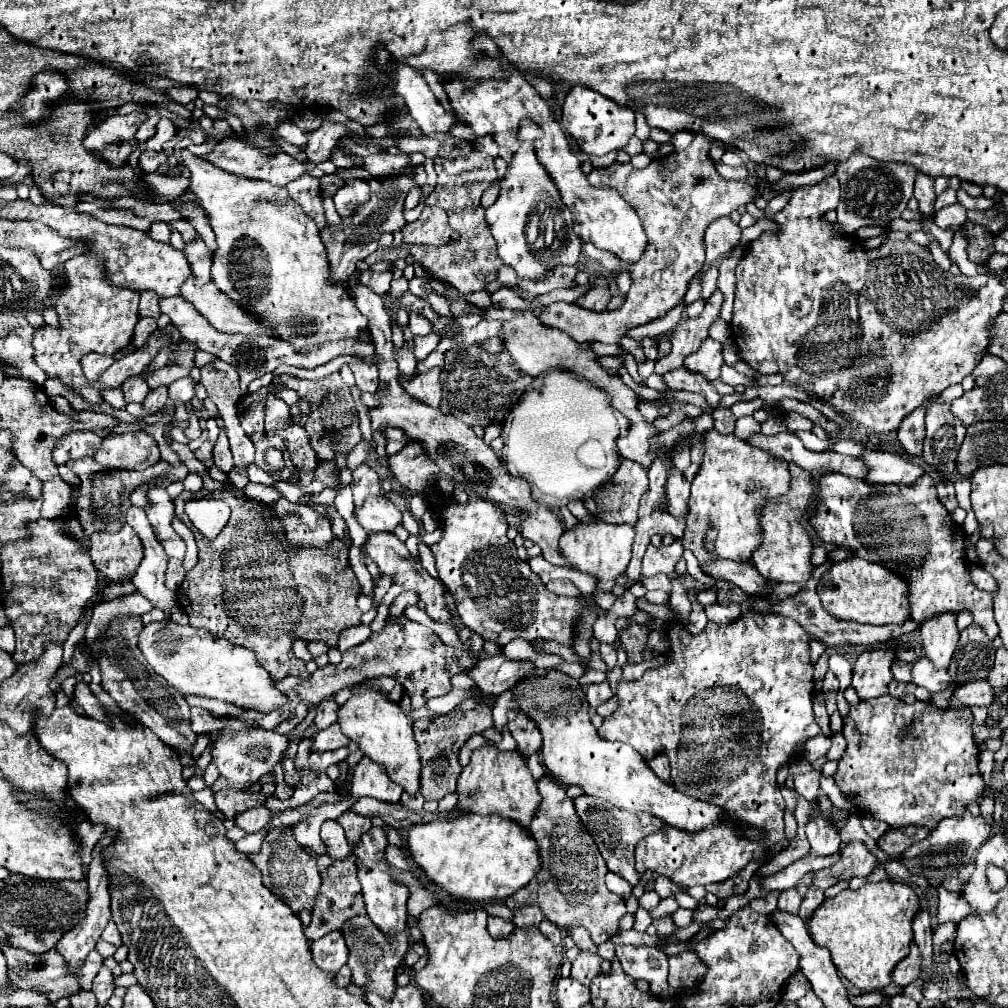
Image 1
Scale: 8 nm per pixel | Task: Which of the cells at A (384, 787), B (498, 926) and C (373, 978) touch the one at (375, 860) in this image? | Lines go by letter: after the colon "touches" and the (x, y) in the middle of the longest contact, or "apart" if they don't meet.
A: apart
B: apart
C: touches (381, 930)

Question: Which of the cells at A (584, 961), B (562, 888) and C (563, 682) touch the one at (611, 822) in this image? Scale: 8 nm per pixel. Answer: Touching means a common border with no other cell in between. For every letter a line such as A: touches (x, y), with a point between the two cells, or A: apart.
A: apart
B: touches (590, 835)
C: touches (625, 809)

